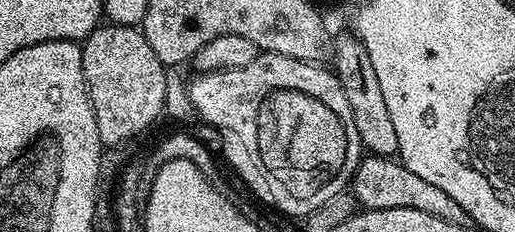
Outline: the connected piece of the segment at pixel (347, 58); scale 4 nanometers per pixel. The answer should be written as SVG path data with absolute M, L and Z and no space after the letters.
M355 33L335 35L334 53L330 60L333 65L336 64L334 73L342 84L342 92L346 92L350 116L354 116L354 128L358 128L361 147L372 156L395 155L398 151L398 135L390 121L390 111L386 109L382 88L378 88L378 75L374 73L374 64L370 64L370 56L366 56L366 48Z

